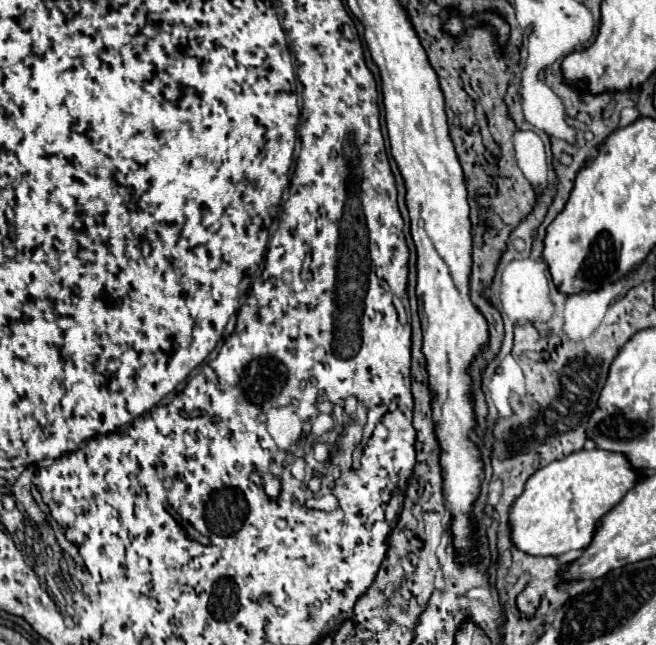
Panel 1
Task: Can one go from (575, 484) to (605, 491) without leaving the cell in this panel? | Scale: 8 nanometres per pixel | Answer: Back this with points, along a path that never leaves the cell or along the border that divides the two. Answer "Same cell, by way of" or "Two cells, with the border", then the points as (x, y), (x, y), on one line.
Same cell, by way of (589, 489)

